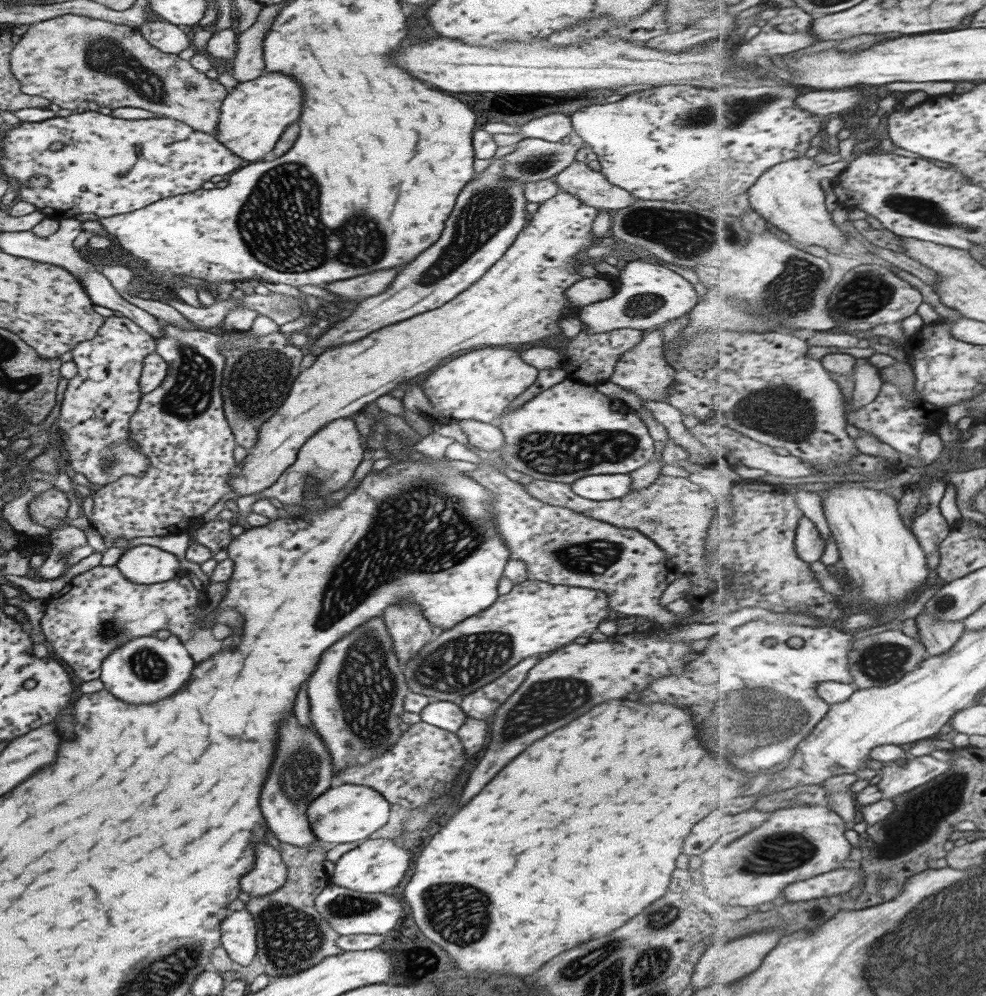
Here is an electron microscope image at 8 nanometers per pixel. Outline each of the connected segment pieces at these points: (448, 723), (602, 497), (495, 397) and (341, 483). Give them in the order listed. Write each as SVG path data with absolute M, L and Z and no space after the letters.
M435 700L424 706L419 716L421 721L451 733L455 733L467 717L458 705Z
M596 474L574 480L570 489L587 500L608 501L629 493L630 486L629 474Z
M505 347L471 349L430 371L421 390L443 420L495 423L509 402L529 388L537 376L538 370L525 364L519 353Z
M350 417L338 418L323 426L310 436L298 450L293 461L276 479L275 482L261 494L265 498L275 498L283 504L302 504L303 488L316 488L318 496L329 495L335 490L341 490L351 480L353 472L363 462L364 452L362 436L356 429Z

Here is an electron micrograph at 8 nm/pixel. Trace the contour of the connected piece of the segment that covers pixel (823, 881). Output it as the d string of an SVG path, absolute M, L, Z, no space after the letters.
M861 867L857 870L837 869L809 880L799 881L787 886L785 896L793 904L801 904L815 899L847 893L861 882L864 874Z

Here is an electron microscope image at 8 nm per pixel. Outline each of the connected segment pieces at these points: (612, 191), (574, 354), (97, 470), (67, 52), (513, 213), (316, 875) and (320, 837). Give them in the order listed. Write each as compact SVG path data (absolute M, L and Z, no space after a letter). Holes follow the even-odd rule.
M574 160L551 178L559 190L574 194L585 206L612 213L629 206L634 197L626 190L613 186L599 171Z
M581 326L581 331L574 338L565 339L561 335L535 342L534 346L554 349L559 353L559 357L561 357L559 368L561 371L565 370L565 378L585 385L601 386L612 375L614 364L621 359L621 355L641 341L644 334L643 331L634 330L587 334L585 327Z
M108 316L104 318L103 325L97 330L97 334L91 340L79 342L71 355L76 366L76 373L67 382L67 389L63 394L61 405L59 406L59 416L57 428L59 438L60 453L64 456L67 465L75 472L83 474L88 482L93 484L107 484L125 475L142 476L147 468L146 458L137 452L131 452L126 440L127 426L131 415L137 408L140 397L139 380L142 369L143 358L155 350L153 338L143 332L130 318L122 316ZM103 461L115 461L110 467L103 465Z
M62 14L29 25L12 46L9 55L9 70L19 81L20 91L26 95L46 98L50 103L67 110L85 108L81 102L95 102L91 107L141 108L155 116L183 122L196 131L216 136L217 121L222 100L227 88L209 79L205 73L195 70L186 60L175 54L167 54L151 46L138 28L115 24L78 14Z
M500 158L487 162L487 168L479 173L478 177L471 179L463 190L457 195L455 206L449 213L449 218L445 220L445 228L441 231L439 238L431 246L422 250L411 262L405 264L398 271L397 276L381 294L365 297L357 301L357 309L344 320L339 320L329 330L325 329L319 333L317 338L313 338L312 348L307 350L307 357L317 357L327 348L343 346L343 343L353 342L365 338L367 334L380 330L381 327L391 326L395 322L407 321L416 314L421 314L426 310L439 308L443 303L450 301L457 294L462 293L470 284L482 276L492 264L495 264L507 250L507 247L515 240L517 233L523 230L527 223L527 213L523 196L523 183L504 178L500 174L502 163Z
M280 843L280 859L287 869L283 886L272 893L249 897L244 908L253 918L256 928L256 955L261 964L260 971L267 976L278 977L305 970L322 958L342 953L335 946L339 938L314 907L314 896L331 884L323 869L325 850L317 843L307 848L289 843Z
M341 784L329 787L307 806L307 823L313 837L322 843L351 843L368 839L377 829L385 825L389 816L389 803L371 787Z

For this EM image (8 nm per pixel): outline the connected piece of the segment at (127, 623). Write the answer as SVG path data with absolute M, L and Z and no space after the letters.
M97 565L74 576L61 587L61 590L44 600L39 628L55 655L71 668L71 672L79 680L87 682L87 680L99 678L100 664L108 654L113 652L113 648L139 636L154 635L157 630L168 630L183 643L199 628L204 628L202 626L204 618L206 615L199 606L199 591L191 585L191 580L186 574L178 574L165 582L140 585L129 582L113 565Z

